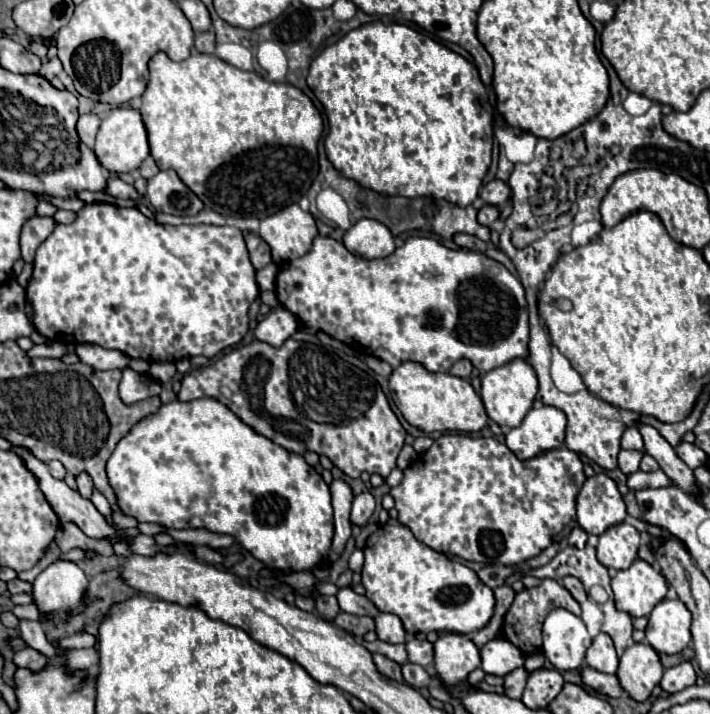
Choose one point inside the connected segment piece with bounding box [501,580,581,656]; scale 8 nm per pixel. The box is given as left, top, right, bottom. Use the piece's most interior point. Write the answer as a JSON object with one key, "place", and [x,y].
{"place":[522,626]}

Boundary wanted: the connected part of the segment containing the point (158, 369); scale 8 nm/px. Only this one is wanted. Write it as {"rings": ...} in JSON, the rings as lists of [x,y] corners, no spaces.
{"rings":[[[153,362],[149,366],[149,374],[151,378],[155,378],[157,382],[169,382],[173,376],[175,376],[175,364],[173,362]]]}

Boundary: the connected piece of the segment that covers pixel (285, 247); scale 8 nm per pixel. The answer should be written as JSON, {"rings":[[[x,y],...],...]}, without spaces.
{"rings":[[[291,204],[277,214],[263,218],[259,236],[269,244],[273,262],[283,264],[309,252],[311,242],[317,236],[317,226],[309,212]]]}

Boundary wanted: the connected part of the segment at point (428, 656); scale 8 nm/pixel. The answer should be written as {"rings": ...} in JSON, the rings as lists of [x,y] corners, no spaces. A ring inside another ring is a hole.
{"rings":[[[409,638],[407,640],[407,654],[413,664],[429,668],[429,672],[433,670],[433,644],[429,640]]]}

